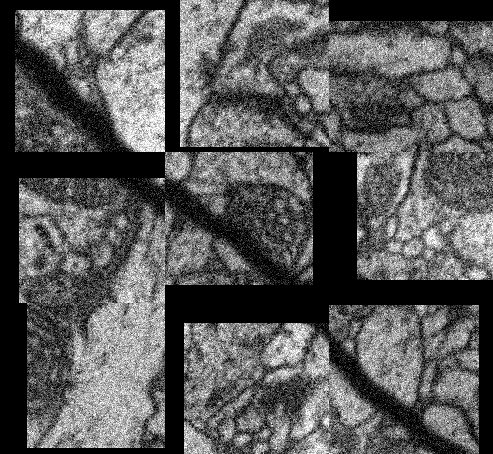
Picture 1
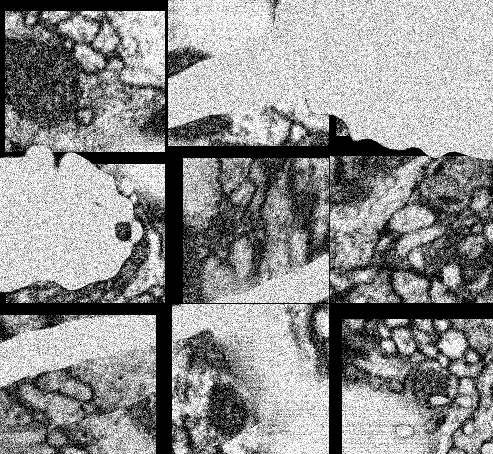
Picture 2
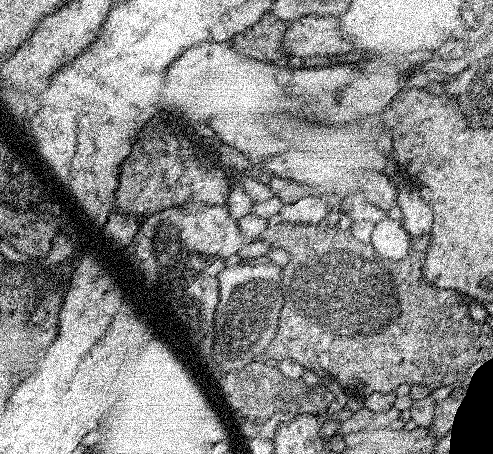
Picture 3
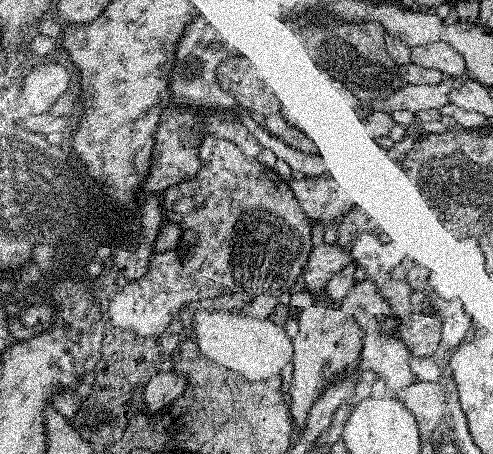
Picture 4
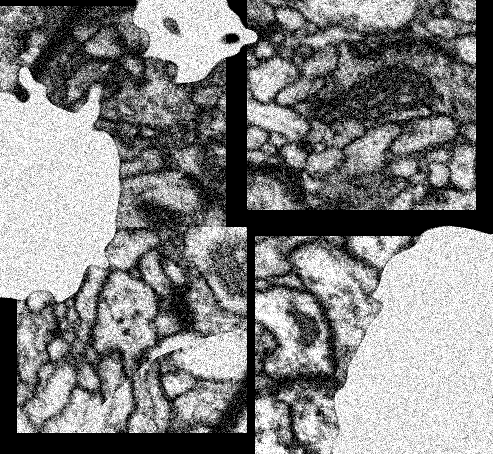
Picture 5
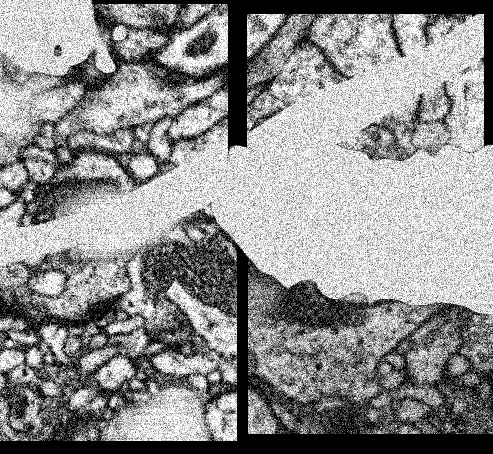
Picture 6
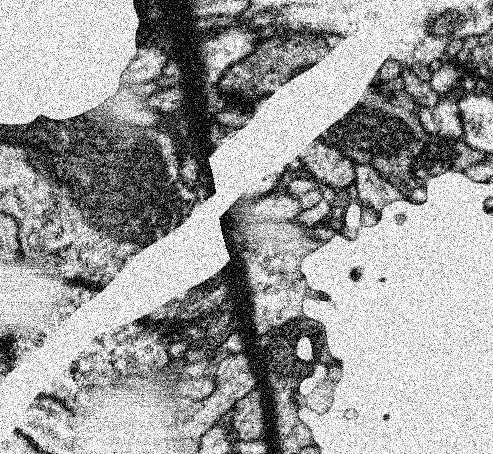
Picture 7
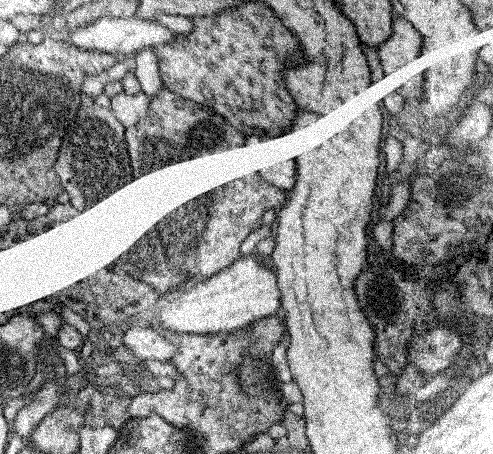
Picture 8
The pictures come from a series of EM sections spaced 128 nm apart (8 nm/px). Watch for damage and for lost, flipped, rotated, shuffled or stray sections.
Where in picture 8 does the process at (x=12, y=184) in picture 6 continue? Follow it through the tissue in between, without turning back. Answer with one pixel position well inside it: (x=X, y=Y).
(x=0, y=32)

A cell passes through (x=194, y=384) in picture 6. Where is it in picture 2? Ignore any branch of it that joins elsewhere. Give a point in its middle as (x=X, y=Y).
(x=416, y=260)

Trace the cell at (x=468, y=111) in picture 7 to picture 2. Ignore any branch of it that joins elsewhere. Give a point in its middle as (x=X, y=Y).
(x=56, y=381)

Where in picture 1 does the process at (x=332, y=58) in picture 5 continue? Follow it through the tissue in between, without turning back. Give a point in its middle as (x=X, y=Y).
(x=410, y=101)

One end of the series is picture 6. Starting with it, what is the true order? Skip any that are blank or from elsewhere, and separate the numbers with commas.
6, 2, 8, 3, 1, 4, 5, 7

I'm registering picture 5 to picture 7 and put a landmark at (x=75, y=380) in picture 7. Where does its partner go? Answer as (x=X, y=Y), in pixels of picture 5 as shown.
(x=182, y=135)

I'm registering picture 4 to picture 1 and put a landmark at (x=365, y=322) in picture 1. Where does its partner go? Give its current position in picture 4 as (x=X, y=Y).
(x=306, y=324)

